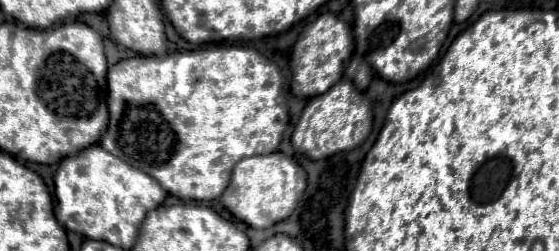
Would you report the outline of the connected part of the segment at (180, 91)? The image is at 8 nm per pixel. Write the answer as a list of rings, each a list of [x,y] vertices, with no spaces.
[[[226,43],[212,45],[208,48],[198,48],[188,53],[170,53],[164,57],[130,57],[122,59],[116,65],[108,69],[108,111],[110,111],[110,125],[102,137],[102,147],[116,155],[118,159],[124,159],[124,163],[140,169],[142,173],[154,177],[170,195],[180,197],[184,201],[212,201],[218,199],[224,189],[230,183],[232,167],[250,155],[266,155],[274,153],[282,141],[282,133],[288,125],[288,105],[284,103],[282,95],[282,75],[280,69],[270,59],[266,59],[262,53],[251,47],[238,47]]]

